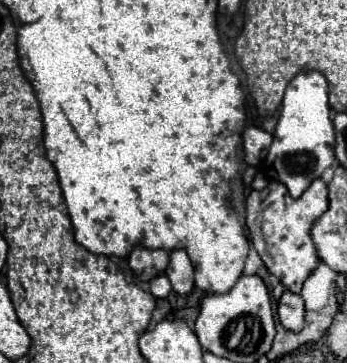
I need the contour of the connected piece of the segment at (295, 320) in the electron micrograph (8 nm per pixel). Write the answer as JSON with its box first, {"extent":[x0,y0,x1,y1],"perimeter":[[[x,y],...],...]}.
{"extent":[277,291,305,331],"perimeter":[[[283,291],[277,307],[277,317],[279,323],[289,329],[289,331],[301,331],[303,329],[303,317],[305,317],[305,307],[303,307],[303,297],[291,291]]]}

